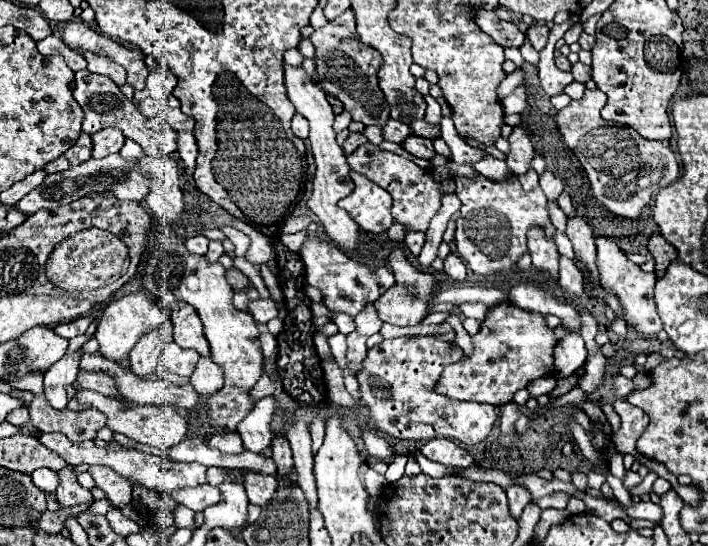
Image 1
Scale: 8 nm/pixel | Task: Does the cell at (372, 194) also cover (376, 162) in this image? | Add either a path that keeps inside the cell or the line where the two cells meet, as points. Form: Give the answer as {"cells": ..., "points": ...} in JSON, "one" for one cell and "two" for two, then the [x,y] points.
{"cells":"two","points":[[351,170],[366,176],[392,196],[391,214],[394,221]]}

